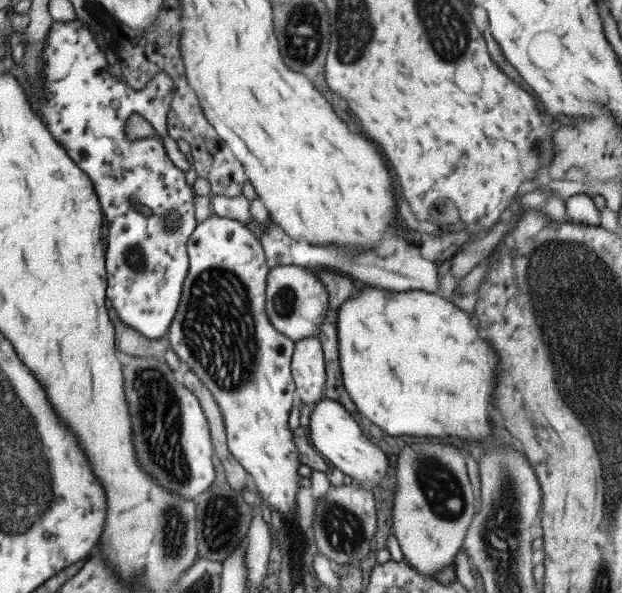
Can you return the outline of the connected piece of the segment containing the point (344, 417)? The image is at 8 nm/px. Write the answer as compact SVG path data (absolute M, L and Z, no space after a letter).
M325 397L318 400L311 410L308 438L314 449L334 467L358 482L359 486L372 490L373 486L382 484L389 465L388 455L381 447L369 441L359 427L358 418L354 417L342 404Z

